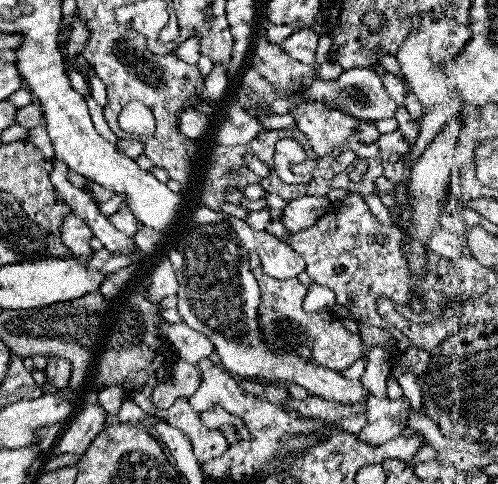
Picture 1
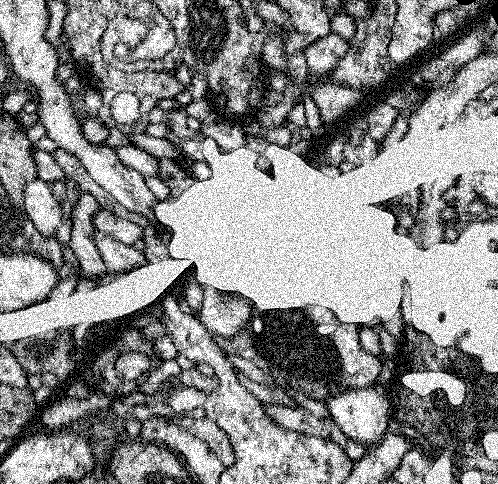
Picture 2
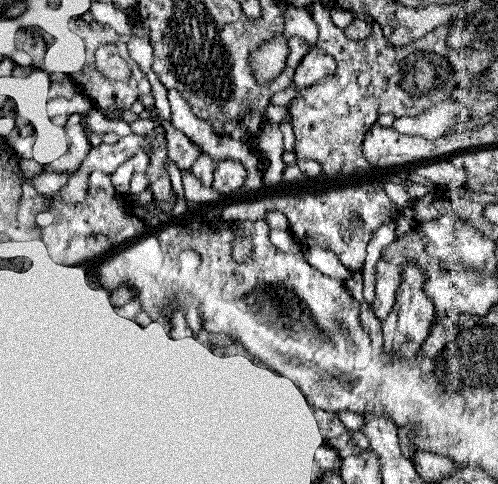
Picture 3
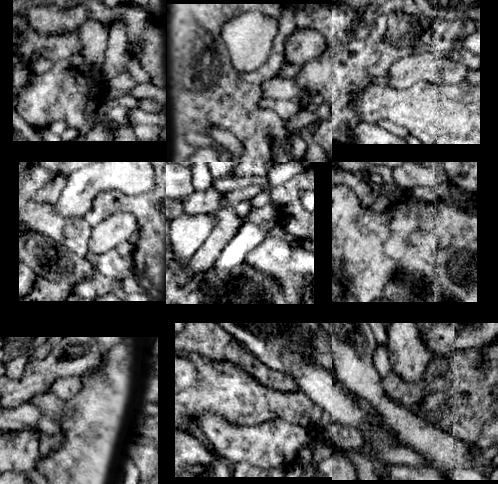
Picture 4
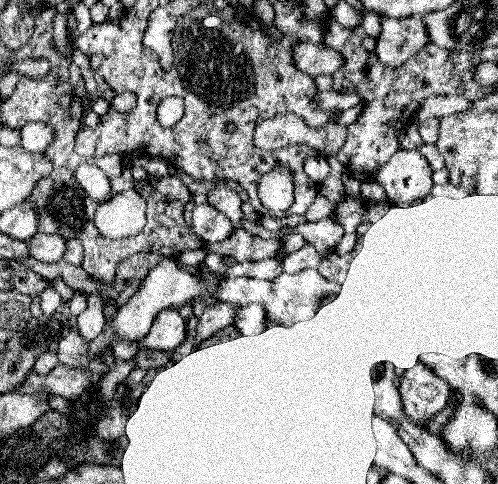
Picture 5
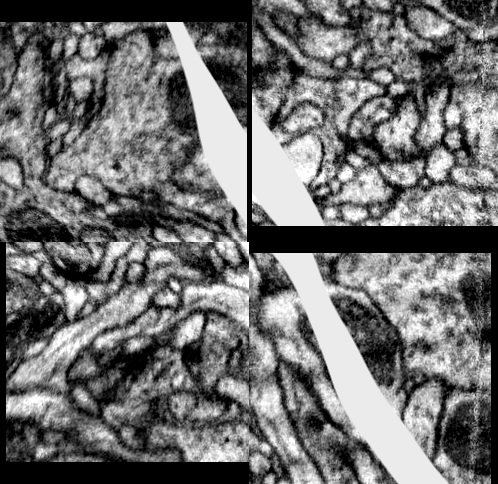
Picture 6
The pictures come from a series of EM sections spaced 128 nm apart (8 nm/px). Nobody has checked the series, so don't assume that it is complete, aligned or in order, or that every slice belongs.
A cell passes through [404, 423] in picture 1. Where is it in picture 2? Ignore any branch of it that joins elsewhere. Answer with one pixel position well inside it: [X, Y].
[376, 467]

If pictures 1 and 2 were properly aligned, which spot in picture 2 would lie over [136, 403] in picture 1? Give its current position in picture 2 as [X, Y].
[154, 418]

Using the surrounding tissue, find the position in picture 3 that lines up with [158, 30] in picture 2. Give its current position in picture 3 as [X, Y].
[143, 32]

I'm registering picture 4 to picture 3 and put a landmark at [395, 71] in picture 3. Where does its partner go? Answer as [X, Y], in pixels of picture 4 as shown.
[369, 28]

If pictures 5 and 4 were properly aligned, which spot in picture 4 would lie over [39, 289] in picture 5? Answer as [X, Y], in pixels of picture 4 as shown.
[83, 281]

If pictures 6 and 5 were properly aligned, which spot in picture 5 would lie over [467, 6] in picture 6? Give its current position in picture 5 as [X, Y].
[449, 31]

